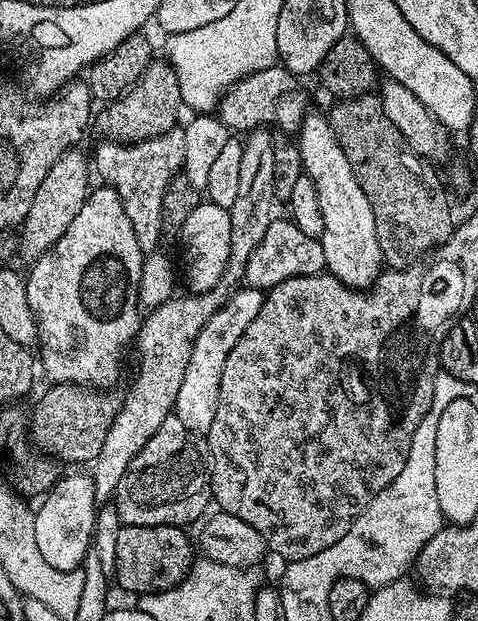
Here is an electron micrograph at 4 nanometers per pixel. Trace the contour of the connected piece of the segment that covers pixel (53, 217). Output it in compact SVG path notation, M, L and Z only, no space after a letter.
M76 147L64 151L62 157L58 157L50 167L50 171L46 173L46 177L42 179L37 192L34 193L34 200L30 203L18 233L21 239L20 253L28 259L27 261L40 259L57 243L58 238L66 233L79 210L85 205L92 185L90 177L92 178L92 171L89 158L87 161L85 155Z

